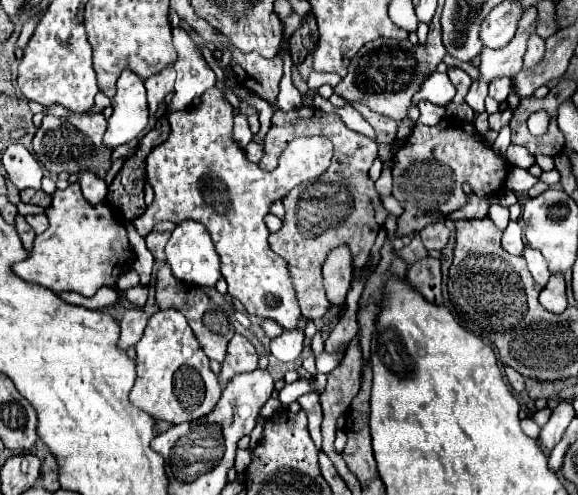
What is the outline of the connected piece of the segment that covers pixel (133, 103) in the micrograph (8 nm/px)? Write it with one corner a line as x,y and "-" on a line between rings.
123,70
117,80
117,92
111,98
113,114
109,118
109,126
103,142
111,148
125,144
127,140
137,138
147,126
149,108
145,98
143,78
133,70

